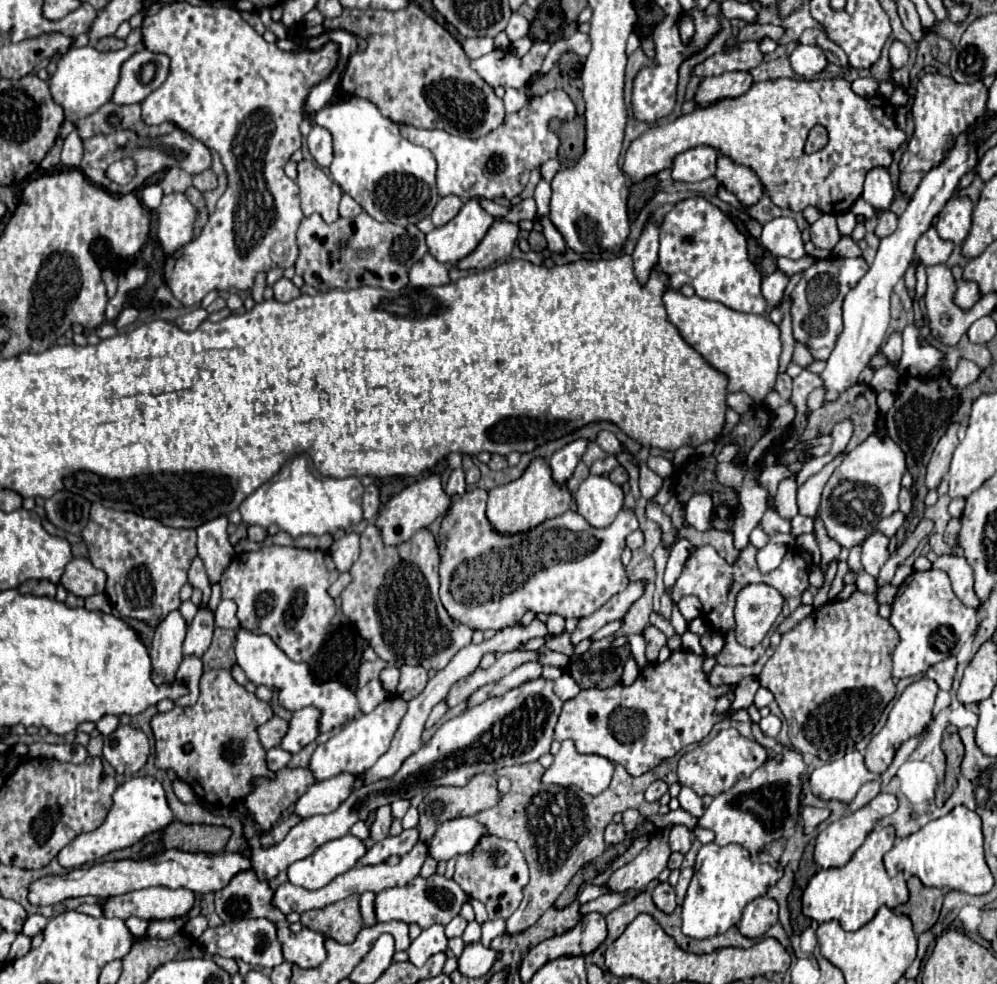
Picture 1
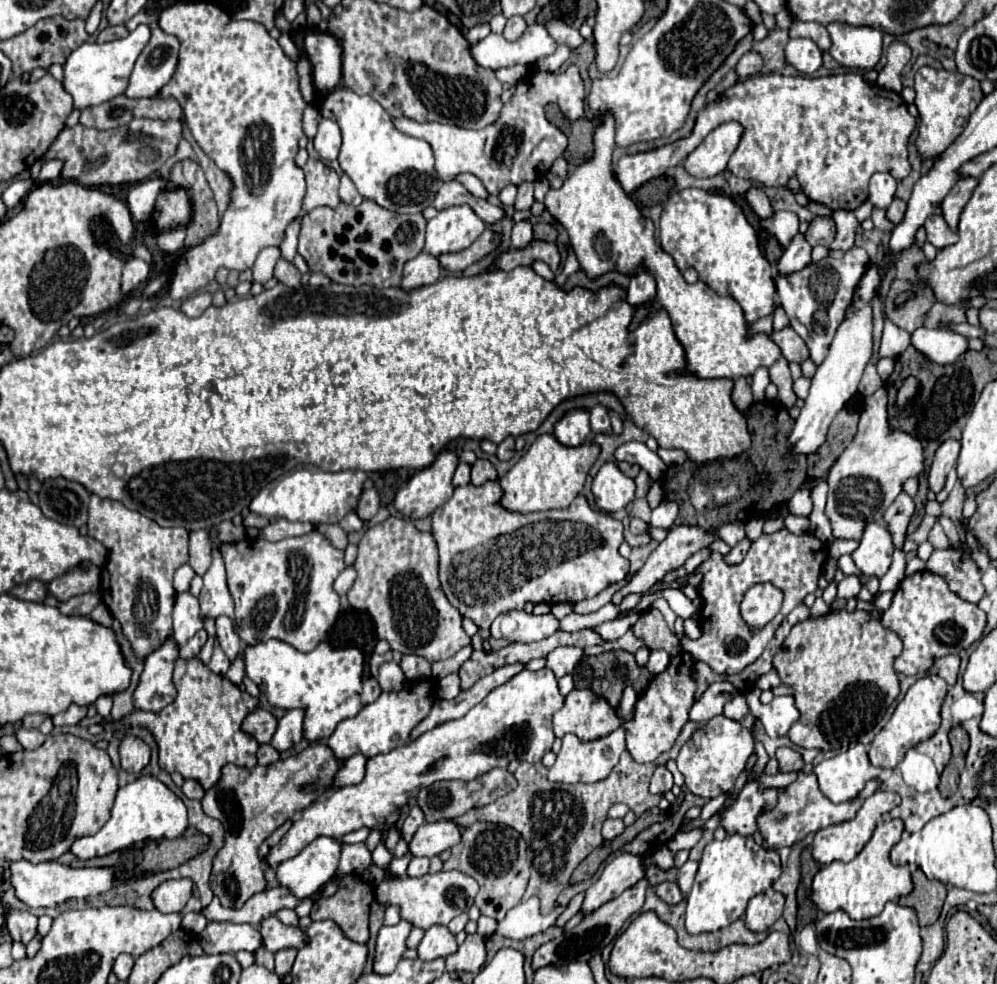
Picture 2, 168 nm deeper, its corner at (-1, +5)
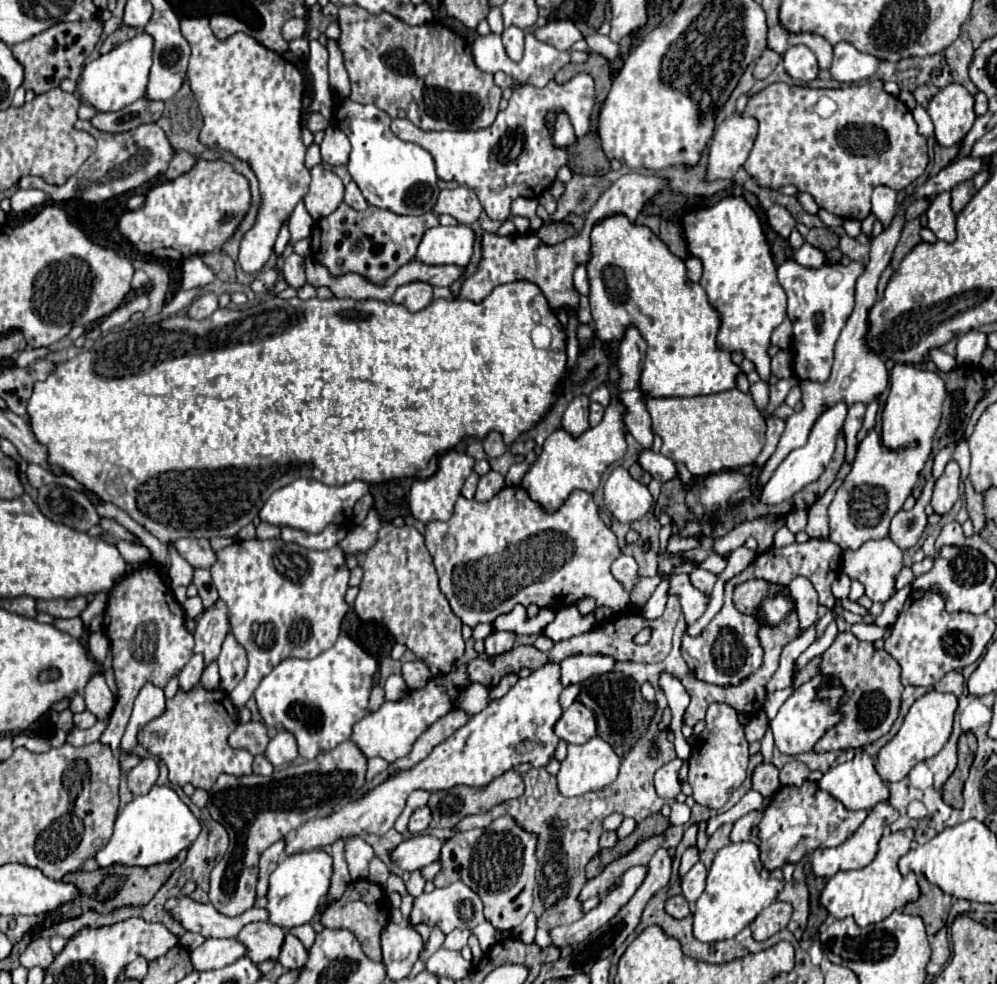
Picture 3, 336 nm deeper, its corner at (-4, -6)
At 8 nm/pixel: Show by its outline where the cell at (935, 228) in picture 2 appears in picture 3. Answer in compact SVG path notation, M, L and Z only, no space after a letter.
M940 193L928 209L928 229L946 243L956 239L956 217L950 209L950 193Z

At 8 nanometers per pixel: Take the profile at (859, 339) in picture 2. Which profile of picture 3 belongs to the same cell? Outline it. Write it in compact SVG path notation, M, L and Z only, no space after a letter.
M838 401L836 405L824 409L824 413L820 413L820 417L816 419L816 423L812 425L810 429L810 435L808 435L808 443L800 449L794 449L792 453L788 453L788 457L778 465L776 473L770 477L770 481L764 485L764 491L762 491L762 501L764 503L770 503L770 505L776 505L776 503L782 503L786 499L792 499L794 493L798 493L802 487L806 487L808 483L816 481L826 465L830 463L832 459L832 453L834 453L834 445L836 445L836 435L840 433L842 425L844 425L844 419L846 419L846 403L844 401Z

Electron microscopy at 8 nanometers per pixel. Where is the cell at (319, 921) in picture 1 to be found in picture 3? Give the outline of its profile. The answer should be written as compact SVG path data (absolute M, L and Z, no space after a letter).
M362 879L362 881L352 881L348 885L348 889L344 891L344 895L324 911L320 921L328 929L348 929L348 931L352 931L354 937L360 941L364 953L372 961L382 961L382 951L380 951L382 913L388 913L388 903L386 903L384 891L380 889L380 885Z

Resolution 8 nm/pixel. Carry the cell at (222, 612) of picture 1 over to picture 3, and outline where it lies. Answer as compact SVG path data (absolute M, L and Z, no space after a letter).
M228 633L224 639L218 665L220 665L220 677L222 677L220 687L224 691L232 691L244 679L244 673L248 667L246 649L236 641L232 633Z

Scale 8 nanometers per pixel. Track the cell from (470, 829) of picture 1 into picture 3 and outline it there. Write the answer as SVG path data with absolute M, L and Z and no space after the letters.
M414 835L406 841L402 841L394 851L392 851L392 861L404 869L404 871L416 871L424 869L426 865L434 863L440 859L440 849L444 841L432 835Z

